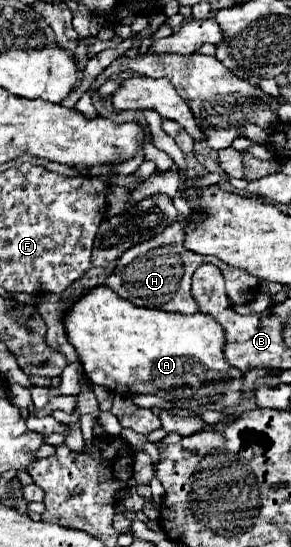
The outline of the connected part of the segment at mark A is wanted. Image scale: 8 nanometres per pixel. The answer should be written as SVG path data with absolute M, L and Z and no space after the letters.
M98 285L68 309L68 313L64 315L64 329L68 341L78 353L78 361L82 363L86 377L94 385L102 385L120 395L152 393L170 401L174 407L192 411L220 411L240 403L244 373L228 369L222 353L224 333L220 325L212 321L212 317L204 317L202 313L178 315L164 313L160 309L136 307L126 299L118 297L112 289L108 289L108 285Z

